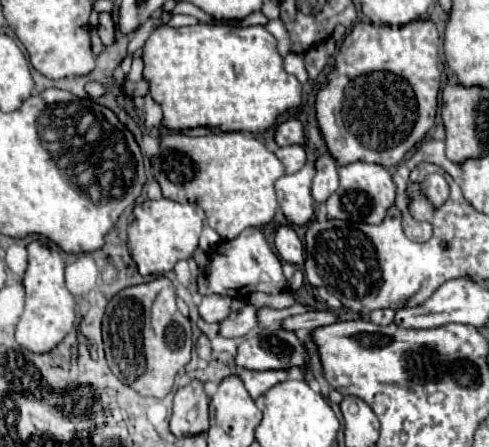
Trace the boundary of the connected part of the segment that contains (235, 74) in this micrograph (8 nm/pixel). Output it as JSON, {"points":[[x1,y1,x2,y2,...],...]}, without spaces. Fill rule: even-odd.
{"points":[[197,23,197,25,191,25,191,27,179,27,179,29,173,29,169,25,161,25,157,27,149,39,145,41,145,71,143,71,143,77,149,81,151,89,149,89,149,95,161,103,163,107,163,125,169,129,169,131,181,131,185,127,209,127,213,133,227,133,227,131,247,131,247,133,253,133,253,135,263,135,267,129,271,129,275,125,275,121,291,111,291,109,297,109,303,101,303,89,301,89,301,83,297,81,295,75,287,73,283,69,283,57,277,53,277,39,265,29,265,27,223,27,223,25,205,25,205,23]]}

